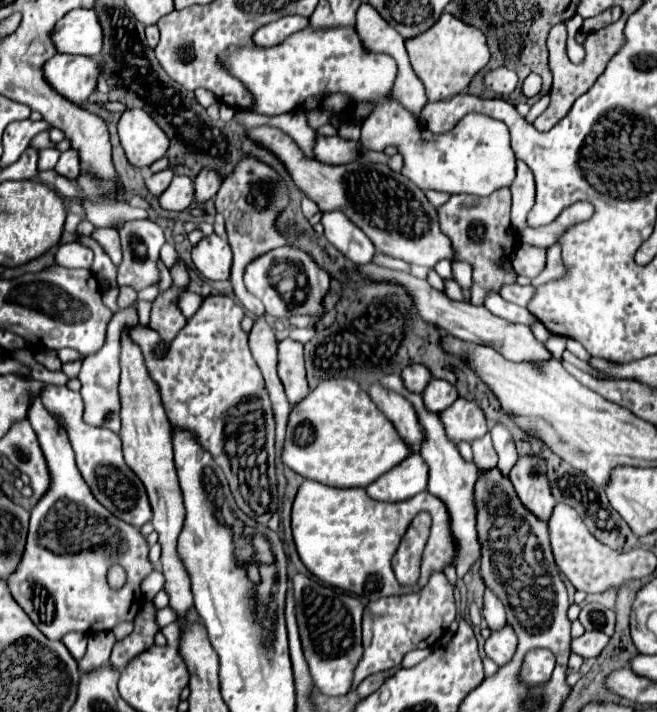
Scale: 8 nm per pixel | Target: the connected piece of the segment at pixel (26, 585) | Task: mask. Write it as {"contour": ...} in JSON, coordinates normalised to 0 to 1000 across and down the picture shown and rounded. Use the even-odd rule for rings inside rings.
{"contour":[[[61,556],[46,562],[43,590],[67,635],[76,683],[46,716],[40,775],[27,803],[12,815],[15,831],[76,899],[94,899],[104,888],[170,885],[186,871],[201,871],[216,851],[213,820],[234,801],[225,784],[225,761],[207,739],[180,730],[143,702],[116,657],[100,604],[76,584]],[[177,792],[192,801],[192,820],[180,829],[167,826],[161,815],[167,795]]]}

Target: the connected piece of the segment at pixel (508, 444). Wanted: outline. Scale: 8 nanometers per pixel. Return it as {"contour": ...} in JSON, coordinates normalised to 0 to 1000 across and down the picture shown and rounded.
{"contour":[[[764,593],[752,596],[752,601],[746,604],[746,610],[749,610],[752,629],[755,629],[758,640],[761,640],[758,657],[761,657],[764,666],[773,669],[776,657],[782,654],[782,646],[788,643],[788,632],[785,632],[785,624],[782,624],[782,618],[779,618],[779,610],[773,607],[773,601],[770,601]]]}

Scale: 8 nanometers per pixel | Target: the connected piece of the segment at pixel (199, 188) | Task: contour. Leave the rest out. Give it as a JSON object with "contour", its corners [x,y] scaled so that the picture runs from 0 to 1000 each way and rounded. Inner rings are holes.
{"contour":[[[307,236],[304,244],[295,253],[298,281],[301,284],[314,284],[314,281],[326,278],[332,264],[335,264],[335,258],[338,258],[338,247],[332,247],[332,242],[326,236]]]}

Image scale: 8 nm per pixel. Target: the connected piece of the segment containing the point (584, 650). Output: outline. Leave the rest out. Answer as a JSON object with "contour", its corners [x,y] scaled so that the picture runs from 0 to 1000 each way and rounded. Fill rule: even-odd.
{"contour":[[[889,888],[886,893],[871,899],[868,910],[871,910],[874,919],[886,921],[889,927],[892,924],[907,924],[916,916],[916,910],[925,904],[925,899],[928,896],[916,888]]]}

